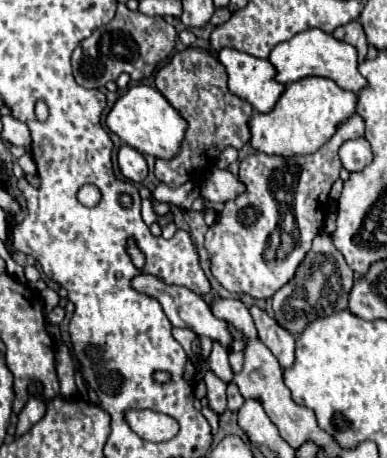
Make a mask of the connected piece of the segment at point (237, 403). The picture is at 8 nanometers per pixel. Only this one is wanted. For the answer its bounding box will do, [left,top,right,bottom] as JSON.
[228,383,244,411]

